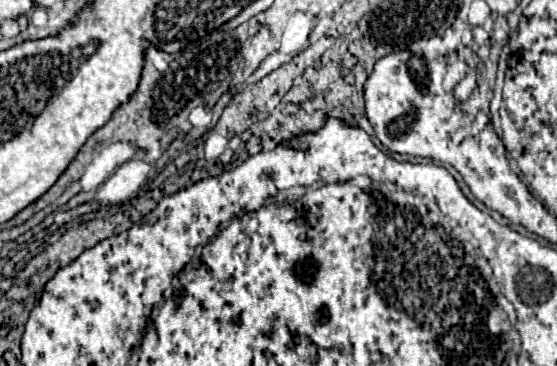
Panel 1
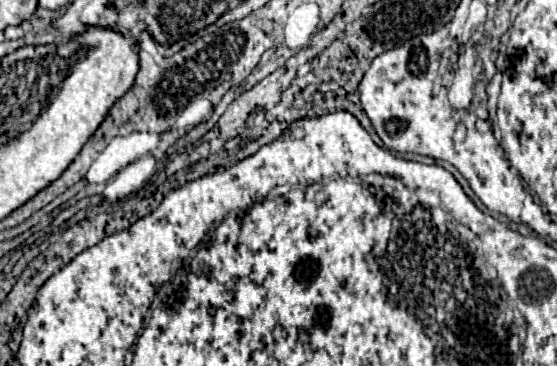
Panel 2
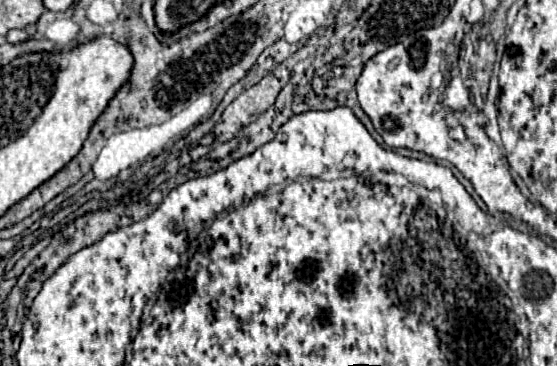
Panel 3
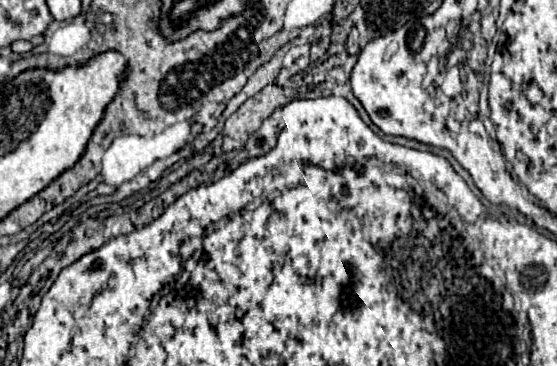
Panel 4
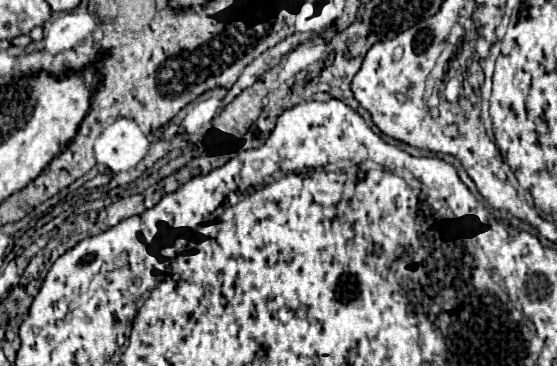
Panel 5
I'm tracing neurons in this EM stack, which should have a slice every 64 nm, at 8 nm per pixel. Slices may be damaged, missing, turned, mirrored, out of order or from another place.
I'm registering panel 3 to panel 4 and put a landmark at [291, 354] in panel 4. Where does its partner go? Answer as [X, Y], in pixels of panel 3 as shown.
[287, 346]

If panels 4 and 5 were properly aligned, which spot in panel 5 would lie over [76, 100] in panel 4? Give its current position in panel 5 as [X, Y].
[72, 92]

